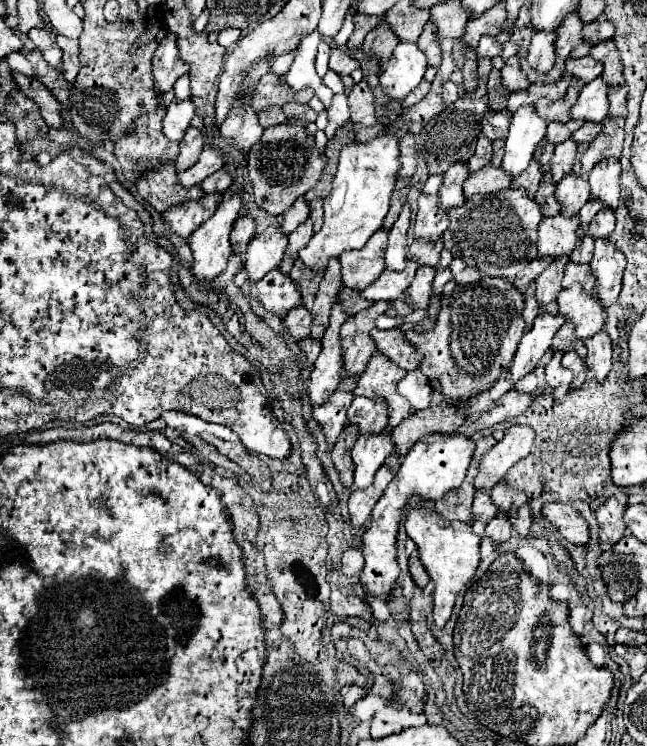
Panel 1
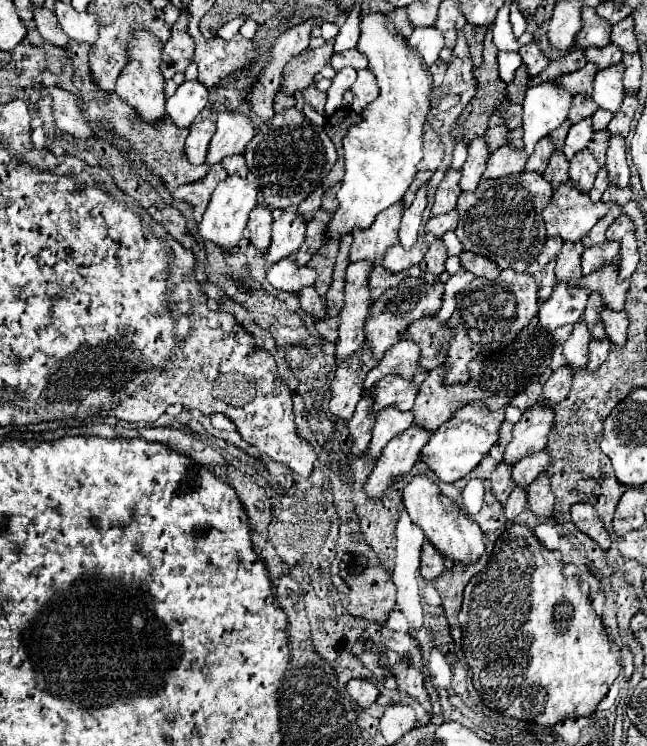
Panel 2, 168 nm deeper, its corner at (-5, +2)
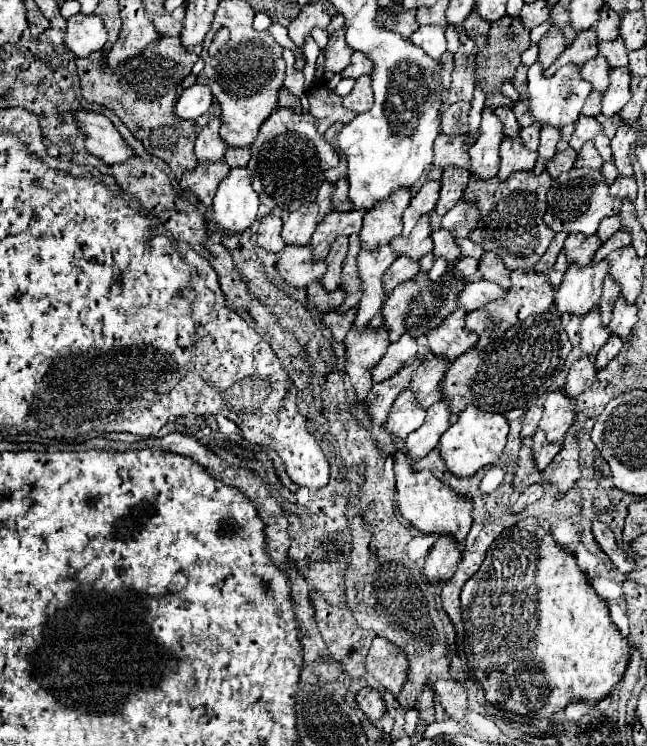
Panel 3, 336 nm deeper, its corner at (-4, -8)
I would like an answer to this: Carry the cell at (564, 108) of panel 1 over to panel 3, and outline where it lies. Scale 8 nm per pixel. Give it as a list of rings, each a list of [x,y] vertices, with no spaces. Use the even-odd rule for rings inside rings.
[[[595,56],[593,60],[589,60],[589,62],[581,68],[581,74],[583,74],[583,78],[585,78],[587,82],[593,84],[595,90],[605,92],[607,86],[609,86],[609,70],[611,70],[609,62],[605,62],[605,58],[601,58],[601,56]]]

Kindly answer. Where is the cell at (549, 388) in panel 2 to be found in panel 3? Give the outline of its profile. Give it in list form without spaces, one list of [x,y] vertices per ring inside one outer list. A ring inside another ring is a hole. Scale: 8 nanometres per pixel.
[[[581,356],[581,358],[571,366],[571,372],[569,372],[569,376],[567,376],[567,382],[565,382],[565,392],[567,392],[567,396],[577,398],[579,394],[583,394],[583,392],[585,392],[585,386],[591,386],[591,384],[593,384],[595,374],[597,374],[595,362],[593,362],[591,358]]]

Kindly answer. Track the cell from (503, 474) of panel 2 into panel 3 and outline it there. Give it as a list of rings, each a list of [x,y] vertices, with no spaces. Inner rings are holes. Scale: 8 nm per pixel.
[[[523,442],[523,448],[519,452],[519,460],[517,460],[517,472],[513,478],[513,488],[517,490],[525,490],[527,486],[531,486],[533,482],[541,482],[543,474],[541,470],[537,470],[535,460],[533,460],[533,450],[531,450],[531,442]]]

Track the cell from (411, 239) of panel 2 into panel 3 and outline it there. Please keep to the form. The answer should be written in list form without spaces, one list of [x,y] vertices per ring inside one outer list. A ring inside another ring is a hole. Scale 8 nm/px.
[[[427,180],[421,190],[411,198],[411,204],[407,206],[405,214],[403,214],[403,234],[409,236],[409,232],[413,230],[413,226],[417,224],[421,214],[427,214],[435,208],[437,198],[439,198],[439,190],[441,190],[441,182],[439,180]]]

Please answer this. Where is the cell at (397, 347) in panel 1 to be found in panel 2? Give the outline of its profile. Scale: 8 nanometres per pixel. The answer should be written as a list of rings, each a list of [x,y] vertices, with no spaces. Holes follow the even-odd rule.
[[[432,316],[414,320],[414,324],[410,324],[406,338],[414,340],[420,346],[420,364],[424,370],[430,372],[442,364],[450,332],[452,330],[446,326],[446,322],[438,322]]]

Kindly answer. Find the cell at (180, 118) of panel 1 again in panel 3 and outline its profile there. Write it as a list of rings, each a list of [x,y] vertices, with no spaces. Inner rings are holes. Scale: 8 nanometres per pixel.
[[[193,84],[191,88],[187,88],[177,106],[175,106],[175,112],[179,118],[185,118],[185,120],[195,120],[199,118],[201,114],[205,114],[209,110],[213,102],[213,96],[211,96],[211,90],[209,86],[205,84]]]

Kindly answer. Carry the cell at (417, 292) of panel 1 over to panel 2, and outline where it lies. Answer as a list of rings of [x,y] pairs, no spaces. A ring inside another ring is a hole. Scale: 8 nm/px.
[[[434,240],[424,256],[424,260],[420,262],[420,270],[426,274],[426,272],[432,272],[434,276],[440,276],[444,272],[444,262],[446,262],[446,248],[442,244],[442,240]]]

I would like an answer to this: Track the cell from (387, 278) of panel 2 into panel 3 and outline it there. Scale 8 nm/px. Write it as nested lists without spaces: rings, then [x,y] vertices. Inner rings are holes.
[[[401,256],[393,262],[393,266],[387,270],[385,274],[385,294],[389,294],[397,284],[401,284],[403,280],[413,278],[419,272],[419,262],[409,262],[409,258]]]

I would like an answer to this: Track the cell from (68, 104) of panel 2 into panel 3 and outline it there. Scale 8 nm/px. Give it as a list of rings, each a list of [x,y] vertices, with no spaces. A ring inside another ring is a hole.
[[[81,110],[77,112],[77,120],[81,122],[85,148],[89,154],[105,160],[107,164],[121,164],[129,158],[135,158],[135,152],[121,138],[121,134],[107,116]]]

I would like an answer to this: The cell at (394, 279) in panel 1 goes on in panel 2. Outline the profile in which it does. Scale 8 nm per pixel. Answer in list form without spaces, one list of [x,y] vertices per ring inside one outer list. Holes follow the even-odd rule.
[[[418,238],[418,242],[416,242],[410,250],[404,250],[404,248],[400,248],[400,246],[396,244],[396,246],[392,246],[392,248],[386,252],[386,256],[382,258],[382,266],[384,266],[388,272],[392,272],[392,274],[404,272],[406,268],[416,266],[416,264],[422,262],[422,258],[424,258],[424,254],[426,254],[426,248],[428,248],[428,244],[426,244],[424,238]]]

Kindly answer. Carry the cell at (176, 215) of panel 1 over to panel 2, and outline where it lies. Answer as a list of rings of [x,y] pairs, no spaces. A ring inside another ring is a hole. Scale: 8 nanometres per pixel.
[[[216,164],[216,166],[210,168],[210,172],[208,172],[208,176],[206,176],[204,180],[176,188],[176,190],[172,192],[172,198],[174,198],[174,200],[188,202],[188,204],[192,206],[192,210],[194,210],[192,216],[194,216],[194,220],[196,220],[196,224],[198,224],[198,222],[202,220],[202,214],[204,214],[204,210],[206,210],[206,206],[208,206],[208,202],[210,202],[210,196],[212,196],[212,192],[214,192],[214,188],[216,188],[222,180],[226,180],[226,176],[228,176],[228,174],[226,174],[226,170],[222,168],[222,164]]]

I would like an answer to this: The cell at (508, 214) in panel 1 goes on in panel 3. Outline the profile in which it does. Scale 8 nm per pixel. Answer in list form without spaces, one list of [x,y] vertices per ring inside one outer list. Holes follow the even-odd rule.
[[[521,170],[517,174],[511,174],[507,180],[499,180],[497,176],[481,180],[477,178],[477,174],[471,174],[463,198],[477,202],[481,212],[479,226],[471,234],[471,240],[481,244],[485,252],[497,252],[509,270],[531,270],[555,236],[555,232],[549,230],[543,220],[543,214],[547,210],[545,194],[549,186],[551,176],[547,172],[533,174]]]

